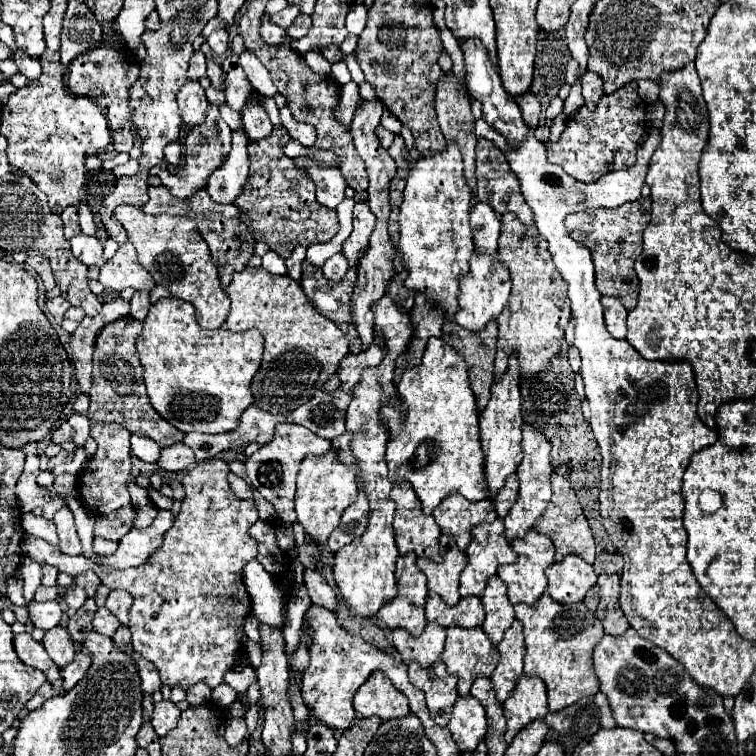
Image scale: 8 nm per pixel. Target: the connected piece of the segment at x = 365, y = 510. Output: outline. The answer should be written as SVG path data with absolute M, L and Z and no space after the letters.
M359 490L357 500L343 512L341 524L335 528L335 532L327 540L327 548L331 552L337 552L341 546L353 542L365 532L367 522L369 522L369 500L363 494L363 490Z

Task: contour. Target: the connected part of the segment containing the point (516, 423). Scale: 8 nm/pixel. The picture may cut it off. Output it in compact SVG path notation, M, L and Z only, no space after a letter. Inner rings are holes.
M515 354L509 360L507 372L493 382L491 398L487 406L479 414L481 426L481 446L485 452L485 480L489 486L489 498L497 494L497 490L505 484L505 478L513 474L523 460L521 452L521 392L519 392L519 362Z

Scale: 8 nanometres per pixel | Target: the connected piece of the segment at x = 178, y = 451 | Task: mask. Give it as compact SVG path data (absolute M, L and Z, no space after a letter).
M177 442L177 444L161 450L161 458L157 464L165 472L179 472L179 470L187 470L189 466L193 466L195 456L189 450L189 446L183 446L183 442Z

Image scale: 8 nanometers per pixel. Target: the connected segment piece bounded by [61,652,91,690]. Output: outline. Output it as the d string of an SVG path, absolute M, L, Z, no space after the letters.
M77 652L77 654L75 654L75 660L61 670L65 690L71 690L71 688L87 674L89 666L91 666L91 658L89 658L87 654L83 654L83 652Z

